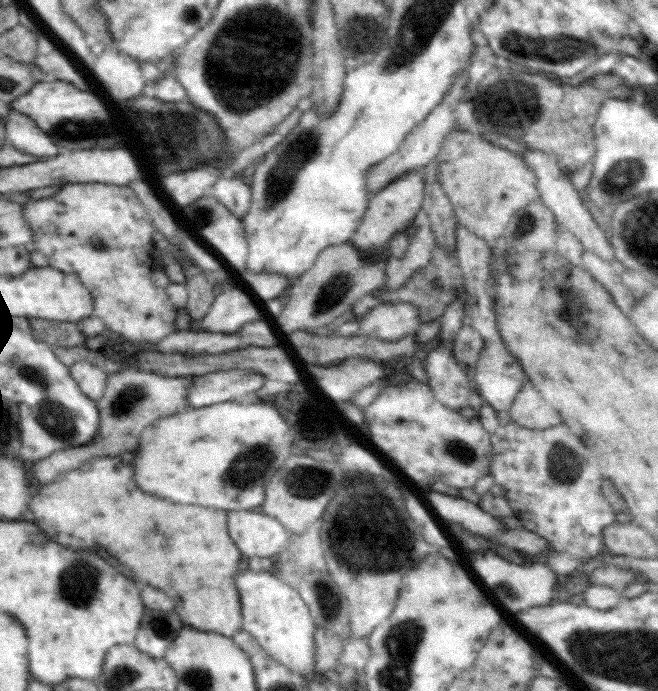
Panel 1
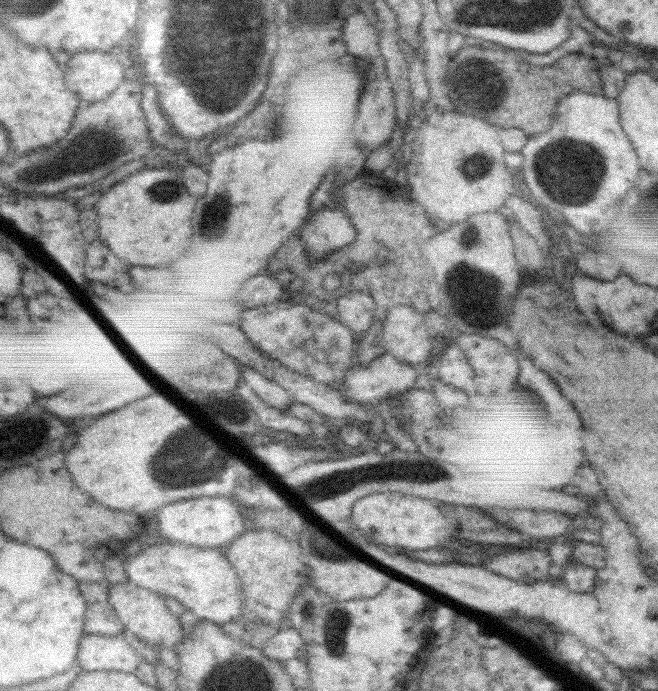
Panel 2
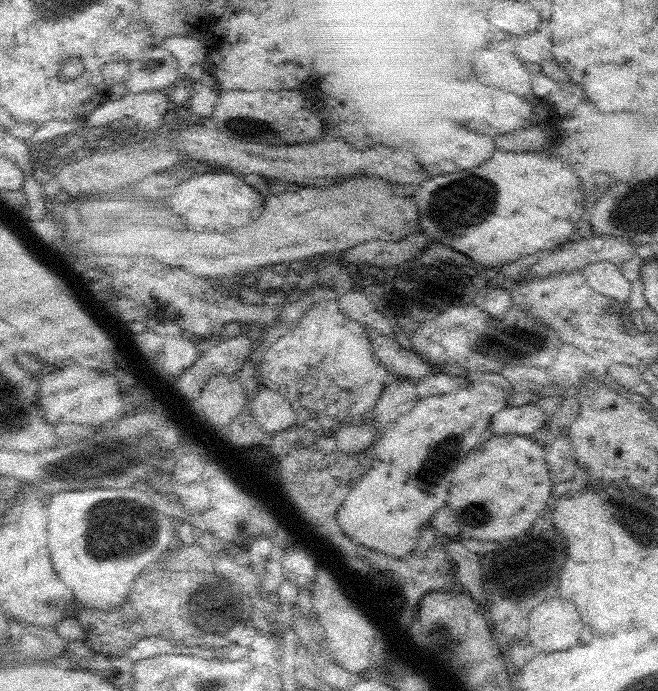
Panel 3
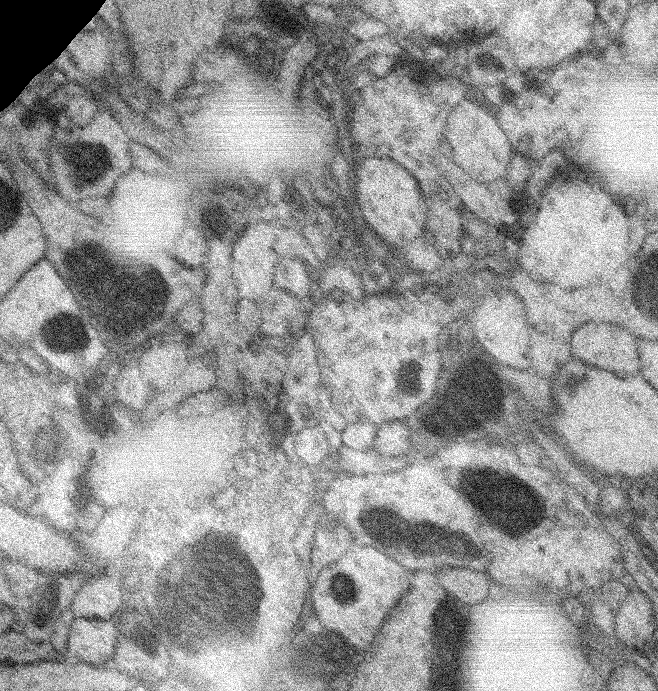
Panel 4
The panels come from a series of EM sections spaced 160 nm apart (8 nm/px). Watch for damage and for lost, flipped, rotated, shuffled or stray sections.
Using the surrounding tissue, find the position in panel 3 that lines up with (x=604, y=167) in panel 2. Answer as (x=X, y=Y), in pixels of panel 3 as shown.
(x=82, y=543)

